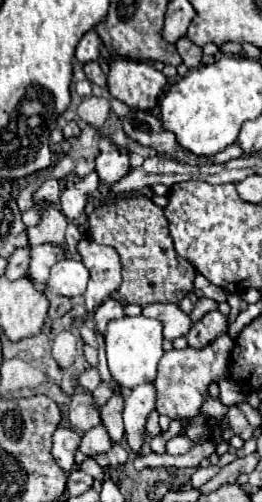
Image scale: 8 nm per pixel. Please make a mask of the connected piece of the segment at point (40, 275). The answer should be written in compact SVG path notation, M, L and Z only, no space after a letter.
M49 243L31 245L31 259L29 259L27 277L35 285L45 285L49 279L49 269L61 259L65 259L65 249L61 249L57 245L49 245Z

